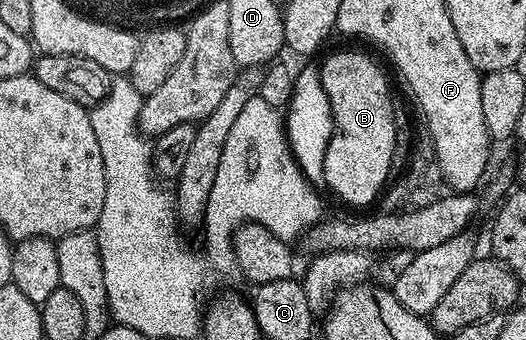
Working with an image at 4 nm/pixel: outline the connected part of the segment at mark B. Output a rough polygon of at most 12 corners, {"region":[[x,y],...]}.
{"region":[[365,52],[319,69],[333,115],[325,188],[374,203],[389,180],[395,101]]}

